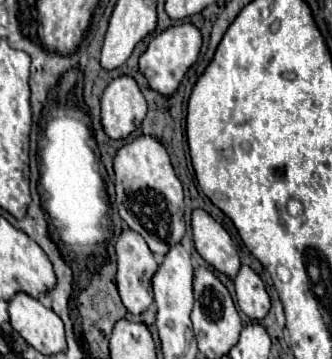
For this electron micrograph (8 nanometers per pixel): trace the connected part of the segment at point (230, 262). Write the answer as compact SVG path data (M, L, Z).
M195 209L191 215L191 229L195 249L203 261L215 267L219 273L235 279L241 261L229 233L203 209Z

